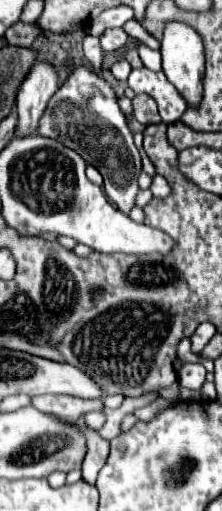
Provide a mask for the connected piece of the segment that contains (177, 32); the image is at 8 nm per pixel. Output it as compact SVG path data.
M169 23L165 27L163 39L161 39L161 55L163 55L163 73L167 75L167 79L187 99L189 107L197 107L197 103L201 103L203 73L205 73L203 43L201 43L201 37L197 35L197 31L185 23Z

